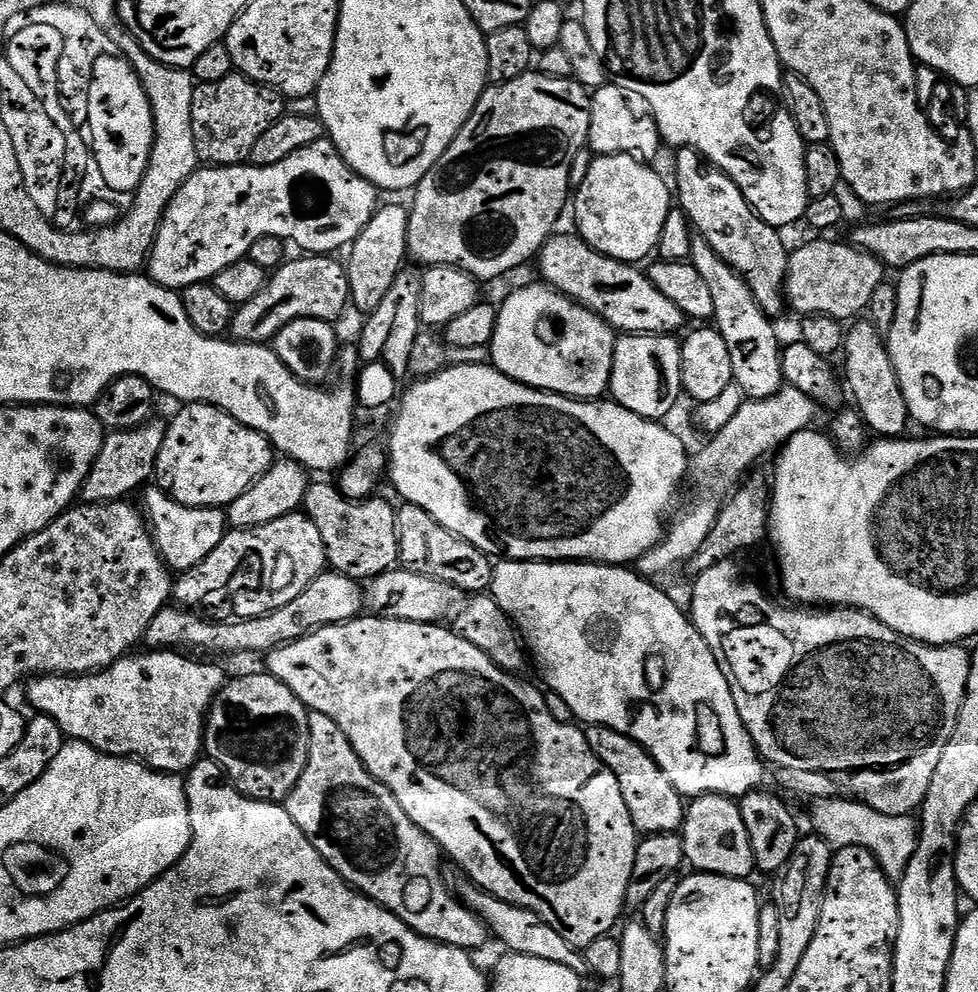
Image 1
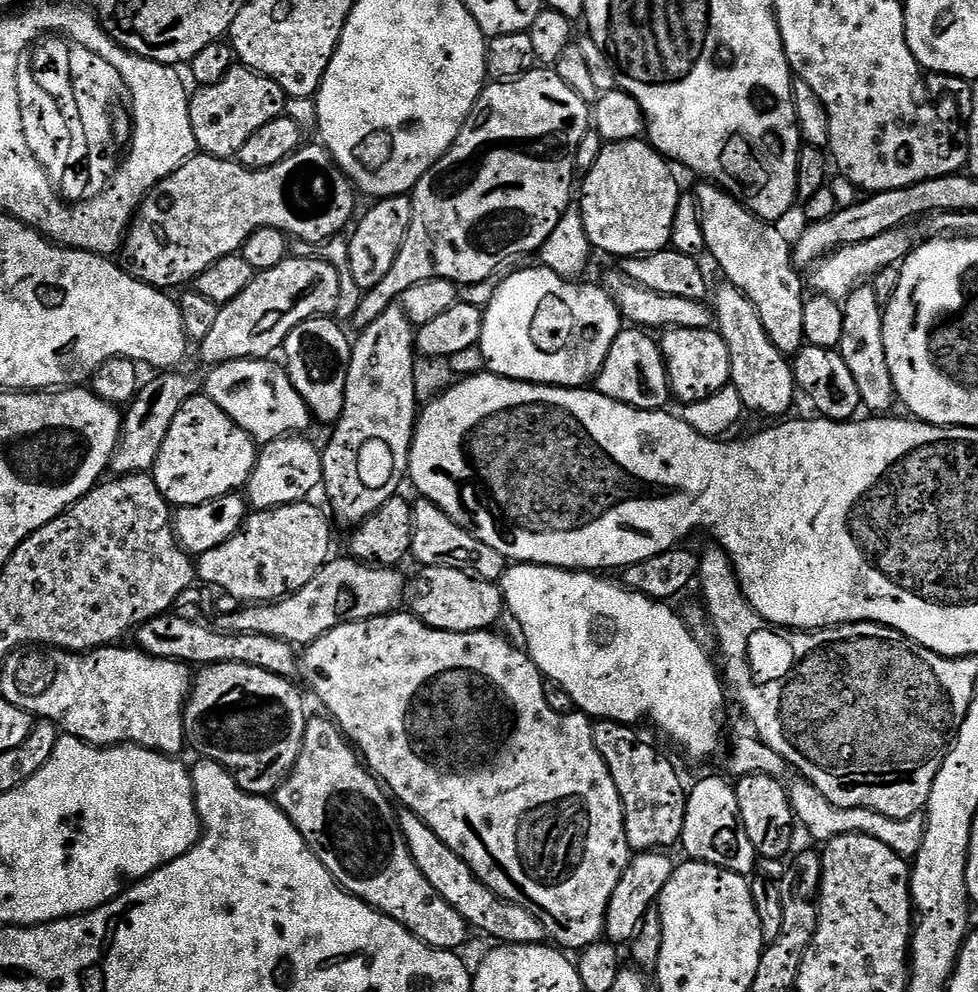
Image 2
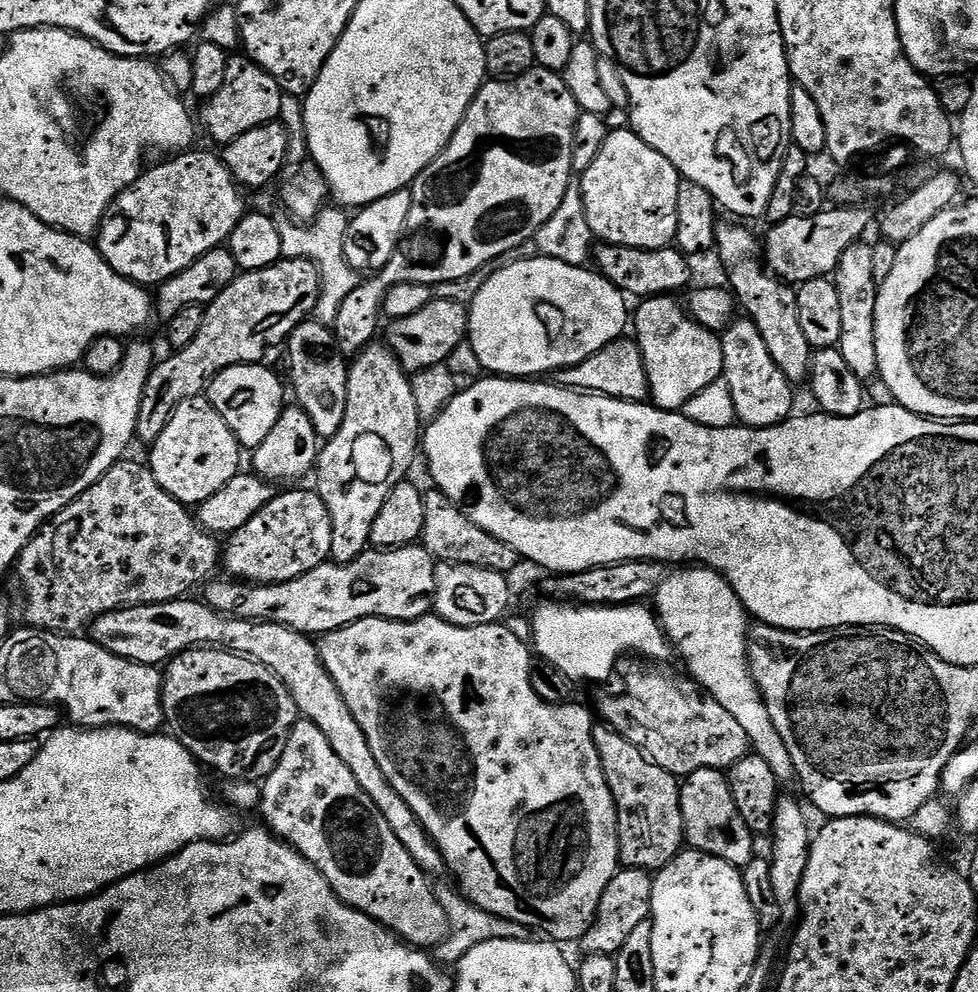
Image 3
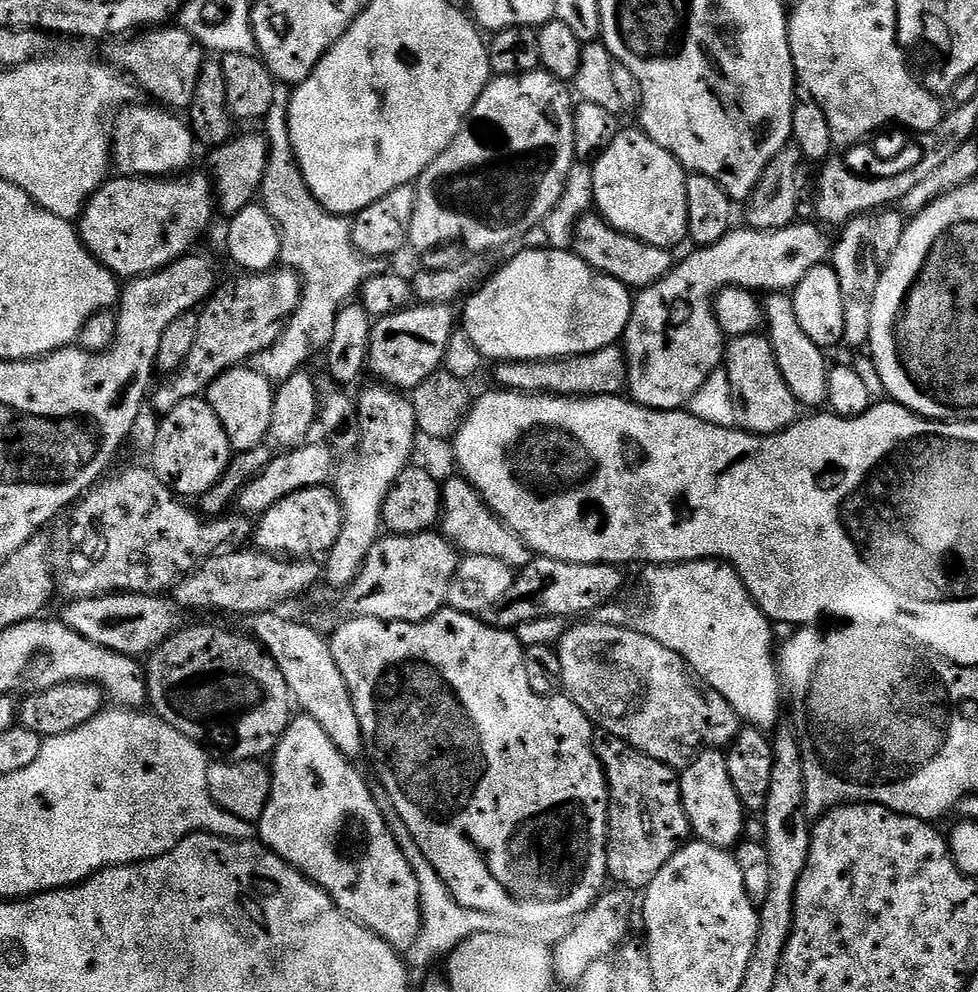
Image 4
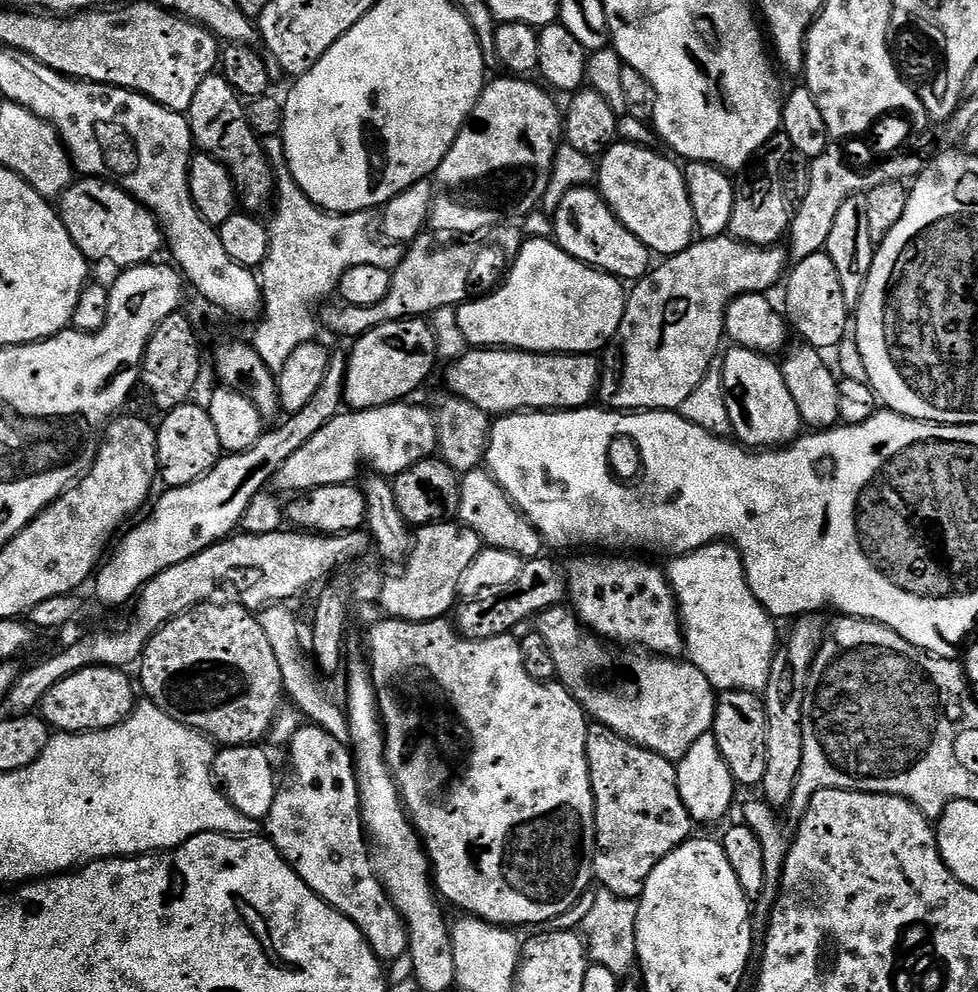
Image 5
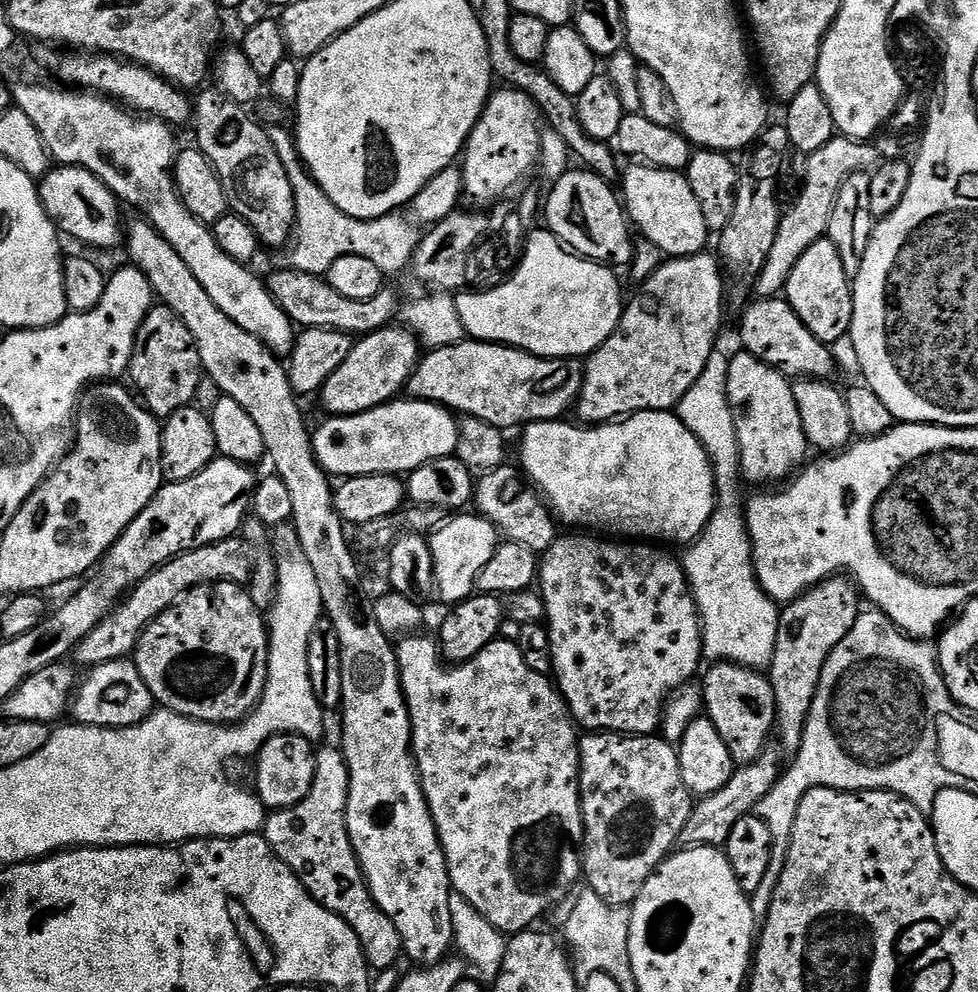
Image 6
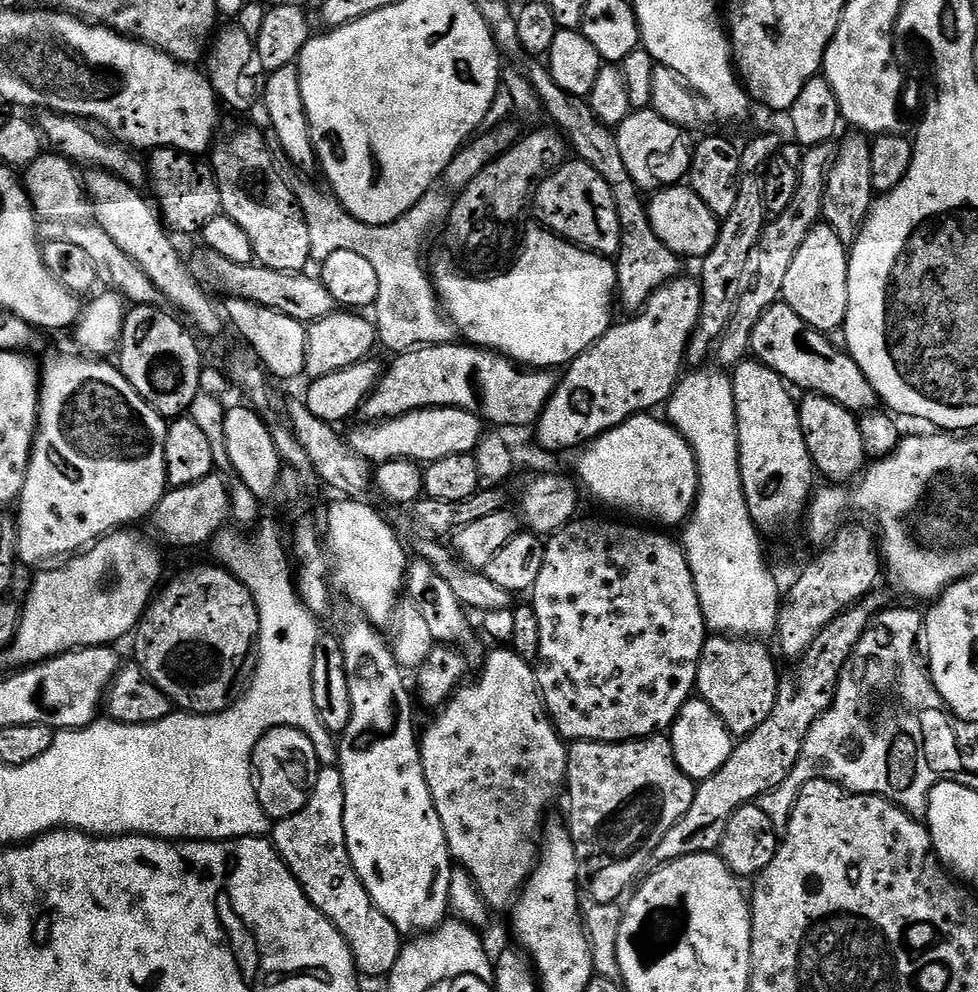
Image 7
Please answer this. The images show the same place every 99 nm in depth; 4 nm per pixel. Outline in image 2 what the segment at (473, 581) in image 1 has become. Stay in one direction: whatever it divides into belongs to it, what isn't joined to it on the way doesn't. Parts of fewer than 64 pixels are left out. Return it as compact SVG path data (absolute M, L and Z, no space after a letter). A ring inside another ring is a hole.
M423 498L412 504L412 551L411 559L417 560L424 568L453 568L471 572L482 580L498 582L504 577L506 561L498 550L490 550L486 542L478 542L458 522L454 522L434 502ZM418 501L418 502L417 502Z

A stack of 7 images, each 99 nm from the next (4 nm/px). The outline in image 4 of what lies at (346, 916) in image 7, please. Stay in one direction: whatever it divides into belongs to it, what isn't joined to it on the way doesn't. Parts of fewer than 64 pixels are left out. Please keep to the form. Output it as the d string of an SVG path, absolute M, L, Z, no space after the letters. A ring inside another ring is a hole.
M303 714L293 715L292 719L288 721L286 730L281 734L279 742L276 743L276 751L270 757L272 789L258 821L258 840L265 848L275 852L276 855L285 860L291 868L297 868L306 879L318 885L346 915L351 916L364 928L369 928L374 934L378 934L378 938L382 938L396 952L404 954L410 946L414 945L414 940L418 938L420 928L423 926L423 914L420 912L419 882L415 878L410 863L406 862L405 855L402 854L394 836L387 828L386 822L379 812L379 806L371 798L365 777L356 773L356 767L357 765L353 761L343 756L338 750L338 746L334 746L334 742L330 742L330 734L326 734L326 730L322 730L322 726L318 726L318 722L314 722L314 718Z

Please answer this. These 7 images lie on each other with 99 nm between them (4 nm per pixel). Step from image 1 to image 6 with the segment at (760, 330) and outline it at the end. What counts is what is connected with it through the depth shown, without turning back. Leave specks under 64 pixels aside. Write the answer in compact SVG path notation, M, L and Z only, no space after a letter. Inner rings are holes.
M743 350L737 352L737 356L733 355L728 361L726 390L740 443L740 470L747 483L749 480L752 484L772 484L775 480L786 479L788 475L791 477L805 463L804 455L810 452L810 445L802 426L802 414L798 414L798 402L794 402L789 377L762 362L754 354Z

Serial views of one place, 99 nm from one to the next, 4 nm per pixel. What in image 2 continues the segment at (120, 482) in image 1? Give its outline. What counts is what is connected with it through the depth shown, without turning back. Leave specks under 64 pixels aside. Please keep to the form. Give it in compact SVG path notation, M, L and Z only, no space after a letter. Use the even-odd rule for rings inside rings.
M168 370L153 375L156 377L149 384L147 381L137 392L136 399L127 405L120 426L120 441L116 444L116 453L112 455L110 465L116 476L151 473L152 467L156 465L158 450L162 450L162 442L166 442L166 434L170 434L170 422L174 422L174 414L178 414L185 402L198 392L198 384L180 374L179 371Z

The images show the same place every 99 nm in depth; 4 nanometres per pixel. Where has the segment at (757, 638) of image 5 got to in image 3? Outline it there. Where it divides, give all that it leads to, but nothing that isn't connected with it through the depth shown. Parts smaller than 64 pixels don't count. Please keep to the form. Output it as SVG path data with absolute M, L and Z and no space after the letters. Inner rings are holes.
M681 567L669 574L656 591L654 611L671 647L680 651L689 674L693 676L691 679L707 695L713 696L718 706L723 706L729 714L734 714L738 726L746 730L751 751L770 765L770 770L774 770L777 780L795 781L796 767L790 758L790 750L786 750L782 734L774 730L770 710L766 710L766 702L754 682L752 667L748 664L748 609L744 607L738 594L734 594L727 580L711 568Z

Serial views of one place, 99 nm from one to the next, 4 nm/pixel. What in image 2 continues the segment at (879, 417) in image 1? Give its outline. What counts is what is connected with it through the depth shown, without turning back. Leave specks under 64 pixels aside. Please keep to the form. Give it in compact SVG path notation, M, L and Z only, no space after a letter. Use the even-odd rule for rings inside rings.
M865 282L859 288L855 288L849 296L842 302L844 317L842 318L842 342L838 349L840 356L846 362L846 367L850 369L850 375L858 385L860 403L865 409L869 408L869 413L884 414L888 407L897 403L896 387L890 378L890 366L886 362L886 346L884 345L884 308L878 302L878 296L874 294L871 283Z

